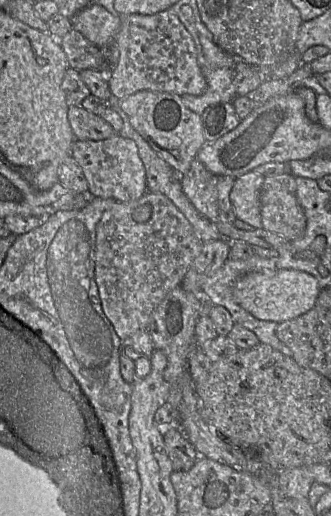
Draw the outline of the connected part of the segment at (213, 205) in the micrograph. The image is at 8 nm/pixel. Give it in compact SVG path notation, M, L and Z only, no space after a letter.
M196 157L187 173L180 175L183 192L194 207L212 223L233 224L237 219L230 192L237 177L210 172Z

